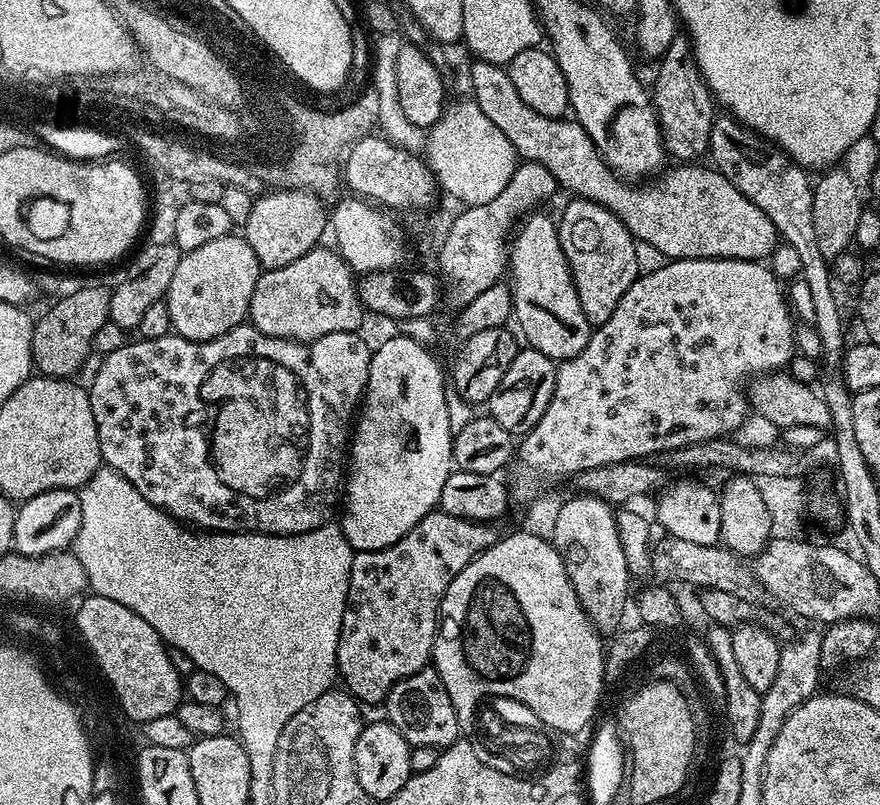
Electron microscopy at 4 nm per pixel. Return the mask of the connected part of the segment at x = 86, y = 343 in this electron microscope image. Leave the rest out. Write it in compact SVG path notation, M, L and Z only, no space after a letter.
M88 284L77 286L72 294L68 297L62 297L55 301L56 304L41 320L37 319L32 325L32 359L34 368L41 376L72 378L75 372L83 366L88 360L88 355L93 355L93 344L95 335L101 330L103 324L107 322L110 314L111 291L100 284Z

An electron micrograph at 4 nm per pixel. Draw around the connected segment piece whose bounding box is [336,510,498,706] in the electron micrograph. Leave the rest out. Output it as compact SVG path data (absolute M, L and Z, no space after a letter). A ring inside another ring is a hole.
M433 510L407 532L394 546L373 552L357 552L352 558L348 608L344 611L344 625L340 631L336 666L343 687L356 697L361 705L379 705L388 697L388 691L397 680L422 670L432 655L432 643L440 614L440 603L454 578L466 570L473 558L494 546L498 539L493 525L488 522L463 520L439 510Z

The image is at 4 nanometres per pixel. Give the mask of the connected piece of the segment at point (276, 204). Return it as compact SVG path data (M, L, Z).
M286 189L269 191L269 196L257 195L252 202L250 218L242 226L242 235L248 241L250 250L258 258L261 269L290 266L290 262L298 262L302 254L317 247L326 236L330 224L330 216L324 212L325 201L313 192L302 189Z

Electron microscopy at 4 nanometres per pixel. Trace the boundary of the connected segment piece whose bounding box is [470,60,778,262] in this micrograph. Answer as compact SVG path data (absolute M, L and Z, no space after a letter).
M476 60L473 65L471 97L486 114L486 118L490 118L490 122L494 122L494 126L498 126L498 130L502 130L506 138L510 138L510 146L514 146L517 157L546 166L555 177L557 185L561 189L569 188L573 197L606 206L606 210L615 214L637 241L645 240L650 247L657 248L668 260L715 258L760 262L771 257L778 243L778 233L774 222L761 208L754 206L754 202L750 202L746 194L739 192L730 180L717 172L715 167L699 168L701 166L699 163L684 162L676 166L680 168L672 168L668 173L665 171L648 182L653 182L653 184L639 188L636 185L639 183L629 182L612 171L612 167L600 157L600 151L594 146L590 134L586 134L584 127L574 118L553 118L546 114L538 114L538 110L530 110L530 106L526 106L526 102L522 102L522 98L518 95L518 89L508 76L507 67L492 64L488 60Z

